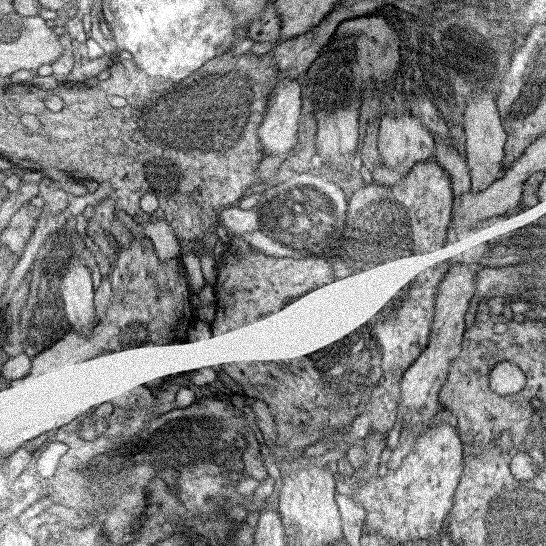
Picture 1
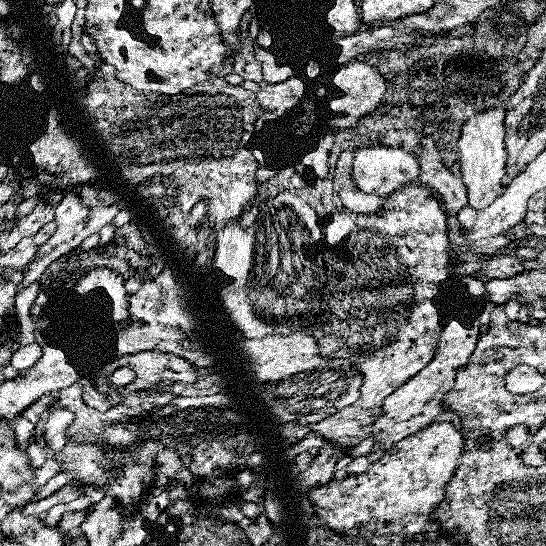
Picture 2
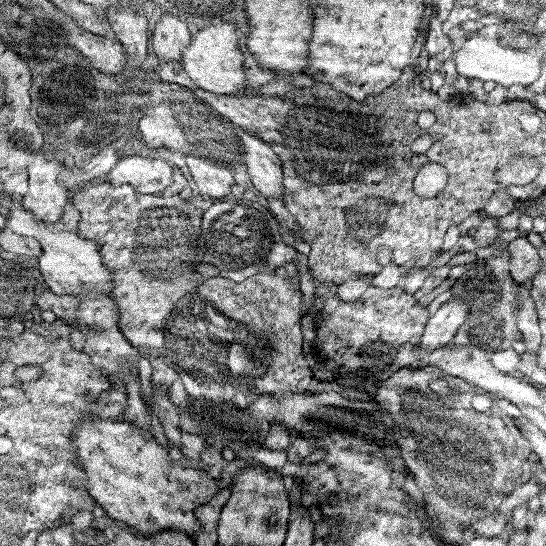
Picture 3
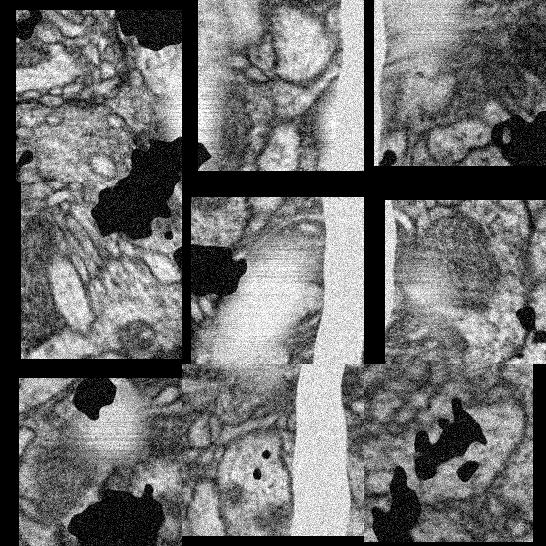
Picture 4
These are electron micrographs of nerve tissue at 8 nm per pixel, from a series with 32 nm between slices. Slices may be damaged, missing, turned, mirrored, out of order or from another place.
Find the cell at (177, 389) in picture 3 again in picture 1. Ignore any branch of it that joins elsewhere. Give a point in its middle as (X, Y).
(360, 427)

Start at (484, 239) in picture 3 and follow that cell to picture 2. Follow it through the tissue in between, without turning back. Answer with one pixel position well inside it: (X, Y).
(72, 222)

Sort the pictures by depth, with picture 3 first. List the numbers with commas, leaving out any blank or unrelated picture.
3, 4, 1, 2

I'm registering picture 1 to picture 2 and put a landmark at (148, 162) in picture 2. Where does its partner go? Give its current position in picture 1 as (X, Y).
(155, 145)

